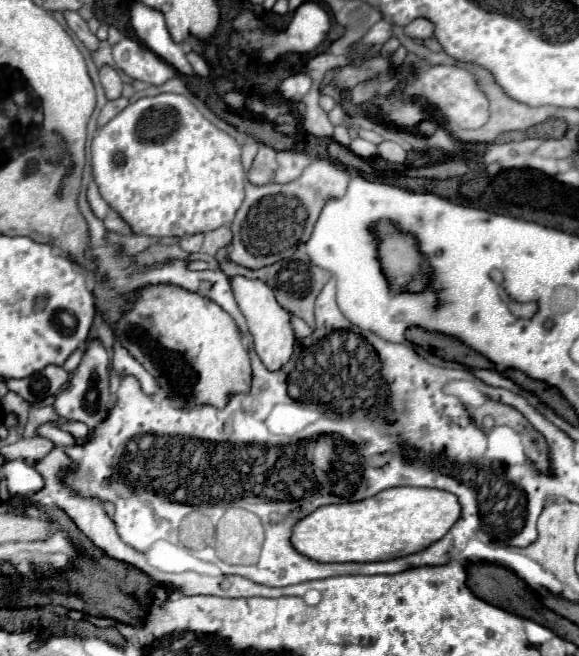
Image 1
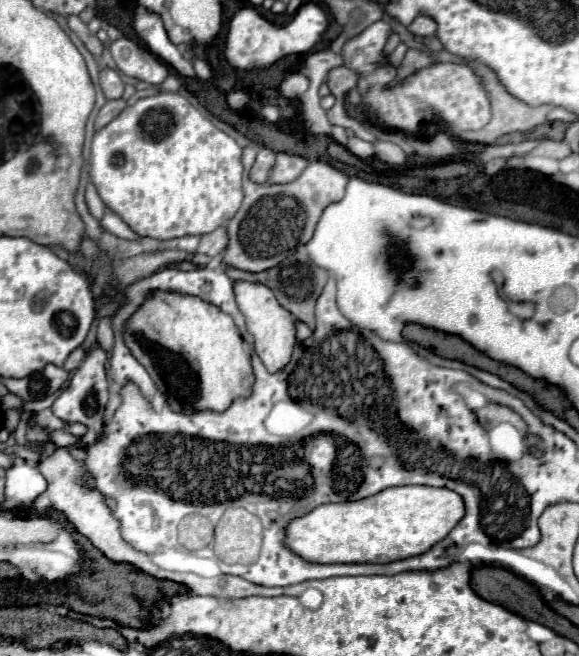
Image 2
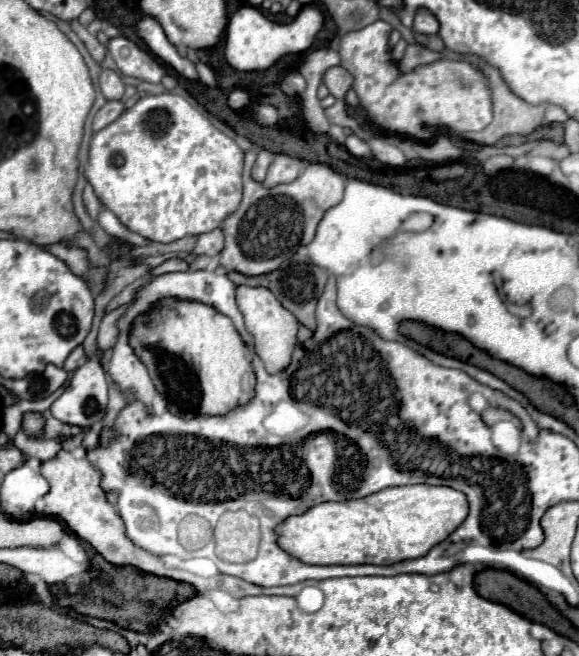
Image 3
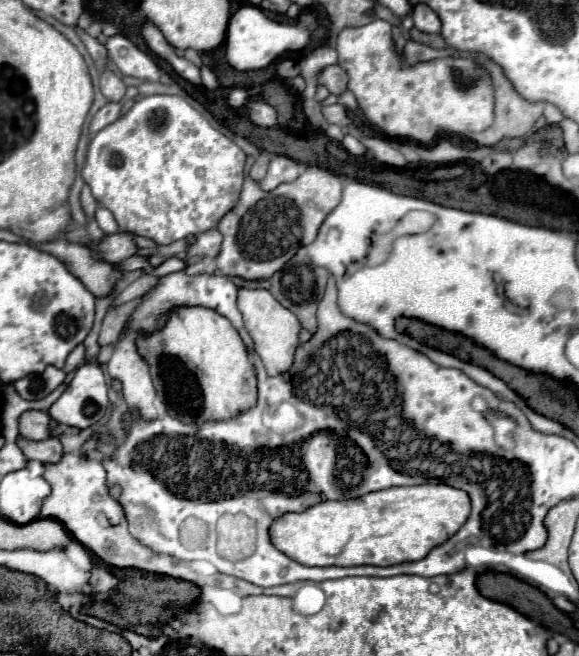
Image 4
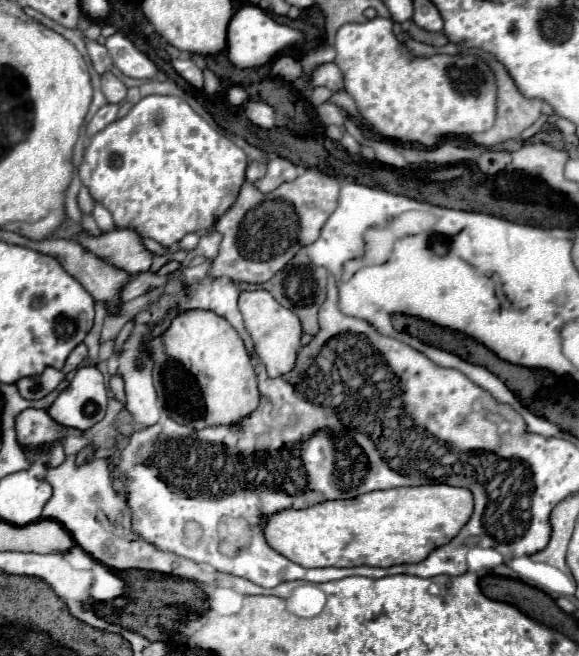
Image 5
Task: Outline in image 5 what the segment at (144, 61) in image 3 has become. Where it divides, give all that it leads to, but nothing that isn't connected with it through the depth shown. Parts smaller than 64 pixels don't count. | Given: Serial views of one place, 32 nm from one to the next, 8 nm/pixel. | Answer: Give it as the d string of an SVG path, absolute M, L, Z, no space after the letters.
M116 32L116 34L108 36L104 46L112 54L114 66L124 76L130 76L130 78L148 78L148 80L156 78L158 68L154 66L154 62L146 54L142 54L124 34Z

